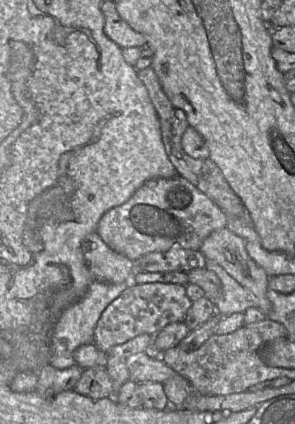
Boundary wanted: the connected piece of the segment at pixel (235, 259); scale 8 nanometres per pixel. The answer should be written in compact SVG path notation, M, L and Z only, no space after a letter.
M227 227L212 232L202 243L200 252L222 266L258 300L258 308L265 314L271 311L268 298L269 276L249 256L245 240Z

